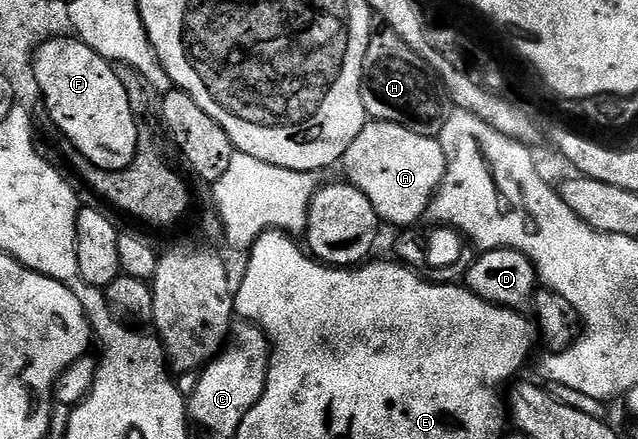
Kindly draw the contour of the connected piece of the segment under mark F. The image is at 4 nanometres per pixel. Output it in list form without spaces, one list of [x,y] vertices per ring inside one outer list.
[[[65,37],[42,43],[32,57],[32,65],[42,106],[48,110],[53,125],[76,146],[75,150],[96,167],[107,171],[121,171],[129,167],[134,161],[137,149],[142,145],[139,127],[141,124],[131,111],[130,99],[122,82],[115,76],[113,64],[103,59],[94,49],[90,49],[90,45],[81,43],[79,38]]]

